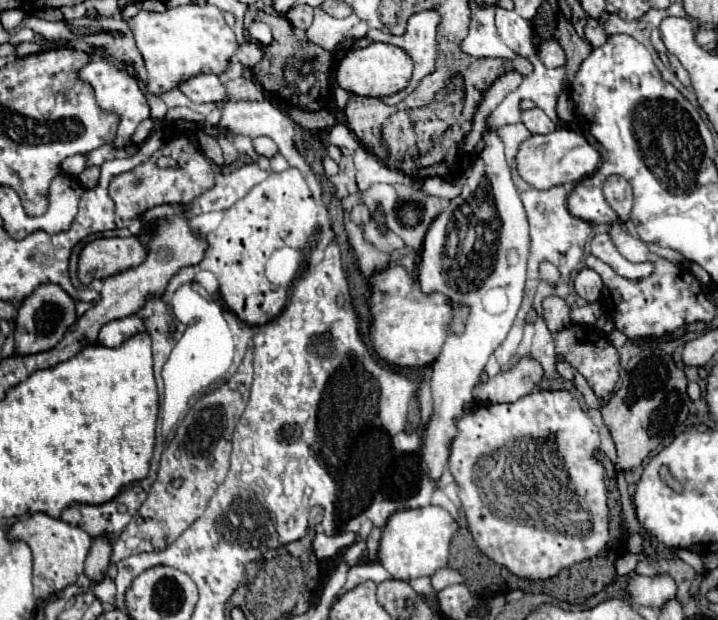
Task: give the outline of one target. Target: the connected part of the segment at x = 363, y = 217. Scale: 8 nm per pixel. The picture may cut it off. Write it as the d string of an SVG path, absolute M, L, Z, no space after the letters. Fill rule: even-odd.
M364 202L356 204L356 206L352 208L352 212L350 212L350 218L352 218L352 222L356 222L356 224L366 224L366 222L370 220L370 210L368 210L368 206L366 206Z

